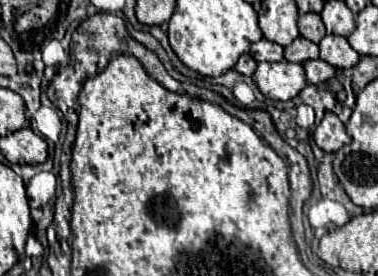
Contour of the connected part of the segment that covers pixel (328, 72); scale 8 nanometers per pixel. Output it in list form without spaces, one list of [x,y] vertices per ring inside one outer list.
[[[319,58],[317,60],[307,60],[303,64],[303,68],[305,68],[305,74],[307,74],[307,82],[309,84],[315,84],[315,86],[327,82],[335,74],[335,68],[331,64],[319,60]]]

